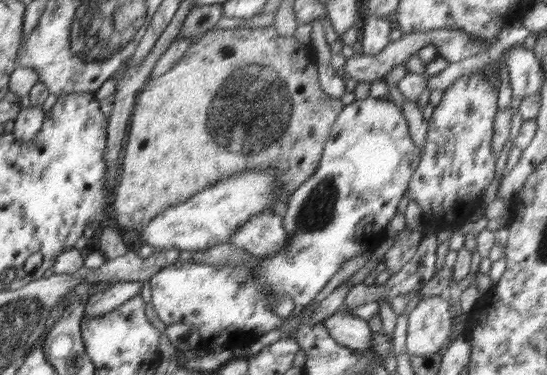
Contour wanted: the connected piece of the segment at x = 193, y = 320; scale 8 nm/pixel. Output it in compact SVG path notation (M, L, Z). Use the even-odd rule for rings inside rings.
M368 96L363 101L355 100L351 105L343 107L329 132L315 173L289 196L282 222L290 240L282 253L256 256L260 259L256 267L218 267L200 264L192 259L183 262L177 260L148 279L157 317L166 326L183 323L195 327L199 331L202 345L209 351L246 348L264 334L279 329L285 322L297 317L315 299L345 261L359 253L374 251L388 239L386 225L397 213L397 204L420 164L421 156L420 149L409 135L408 123L401 108L390 99L373 99ZM281 297L289 297L294 302L293 312L289 316L275 316L271 301Z

